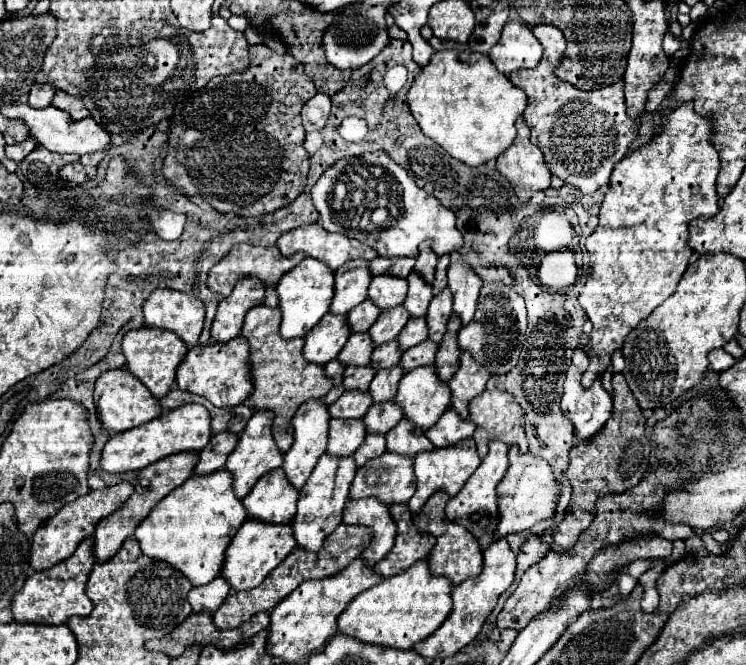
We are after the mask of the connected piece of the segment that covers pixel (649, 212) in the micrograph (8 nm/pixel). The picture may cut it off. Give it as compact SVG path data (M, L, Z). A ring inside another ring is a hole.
M691 103L663 111L663 117L663 133L615 165L599 225L585 243L591 261L579 305L593 323L591 363L581 379L585 389L609 369L613 353L623 347L627 335L675 293L693 255L685 247L689 223L697 217L715 217L719 211L715 191L719 155L709 143L713 125L697 115Z

